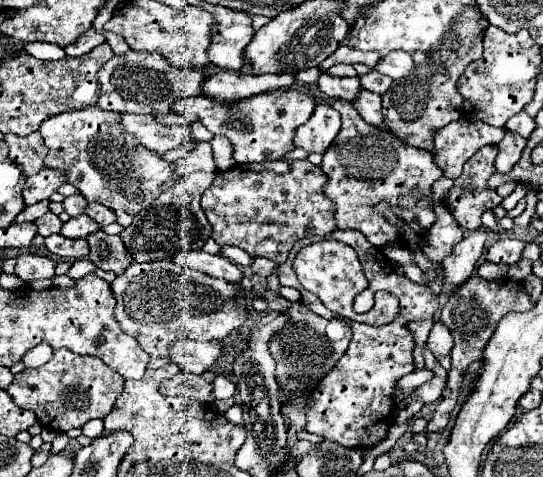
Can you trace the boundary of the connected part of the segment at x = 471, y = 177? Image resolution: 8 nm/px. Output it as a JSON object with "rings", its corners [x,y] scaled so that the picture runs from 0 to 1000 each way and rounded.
{"rings":[[[891,306],[888,314],[880,314],[880,319],[858,340],[851,365],[836,377],[836,390],[832,390],[832,398],[829,398],[825,415],[821,415],[825,438],[836,449],[840,465],[843,465],[851,478],[858,478],[858,482],[877,482],[877,478],[884,478],[884,474],[888,474],[888,461],[884,461],[888,449],[924,423],[924,415],[921,415],[910,398],[899,398],[899,394],[895,394],[899,373],[913,361],[913,352],[910,352],[910,331],[913,331],[913,323],[917,323],[917,310],[913,310],[913,306]]]}

